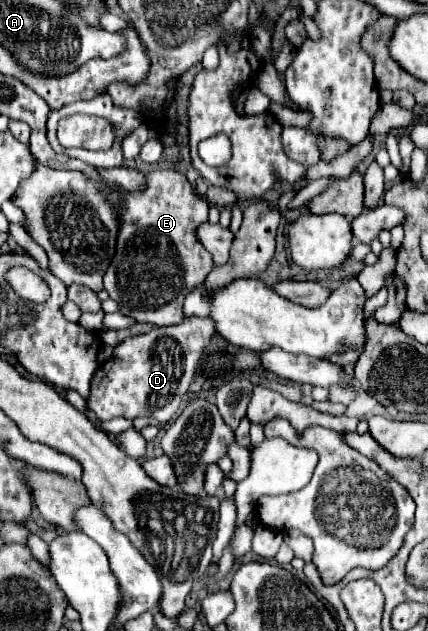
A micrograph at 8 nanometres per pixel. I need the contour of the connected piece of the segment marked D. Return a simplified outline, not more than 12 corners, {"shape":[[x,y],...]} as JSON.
{"shape":[[208,318],[126,338],[98,366],[100,420],[172,420]]}

